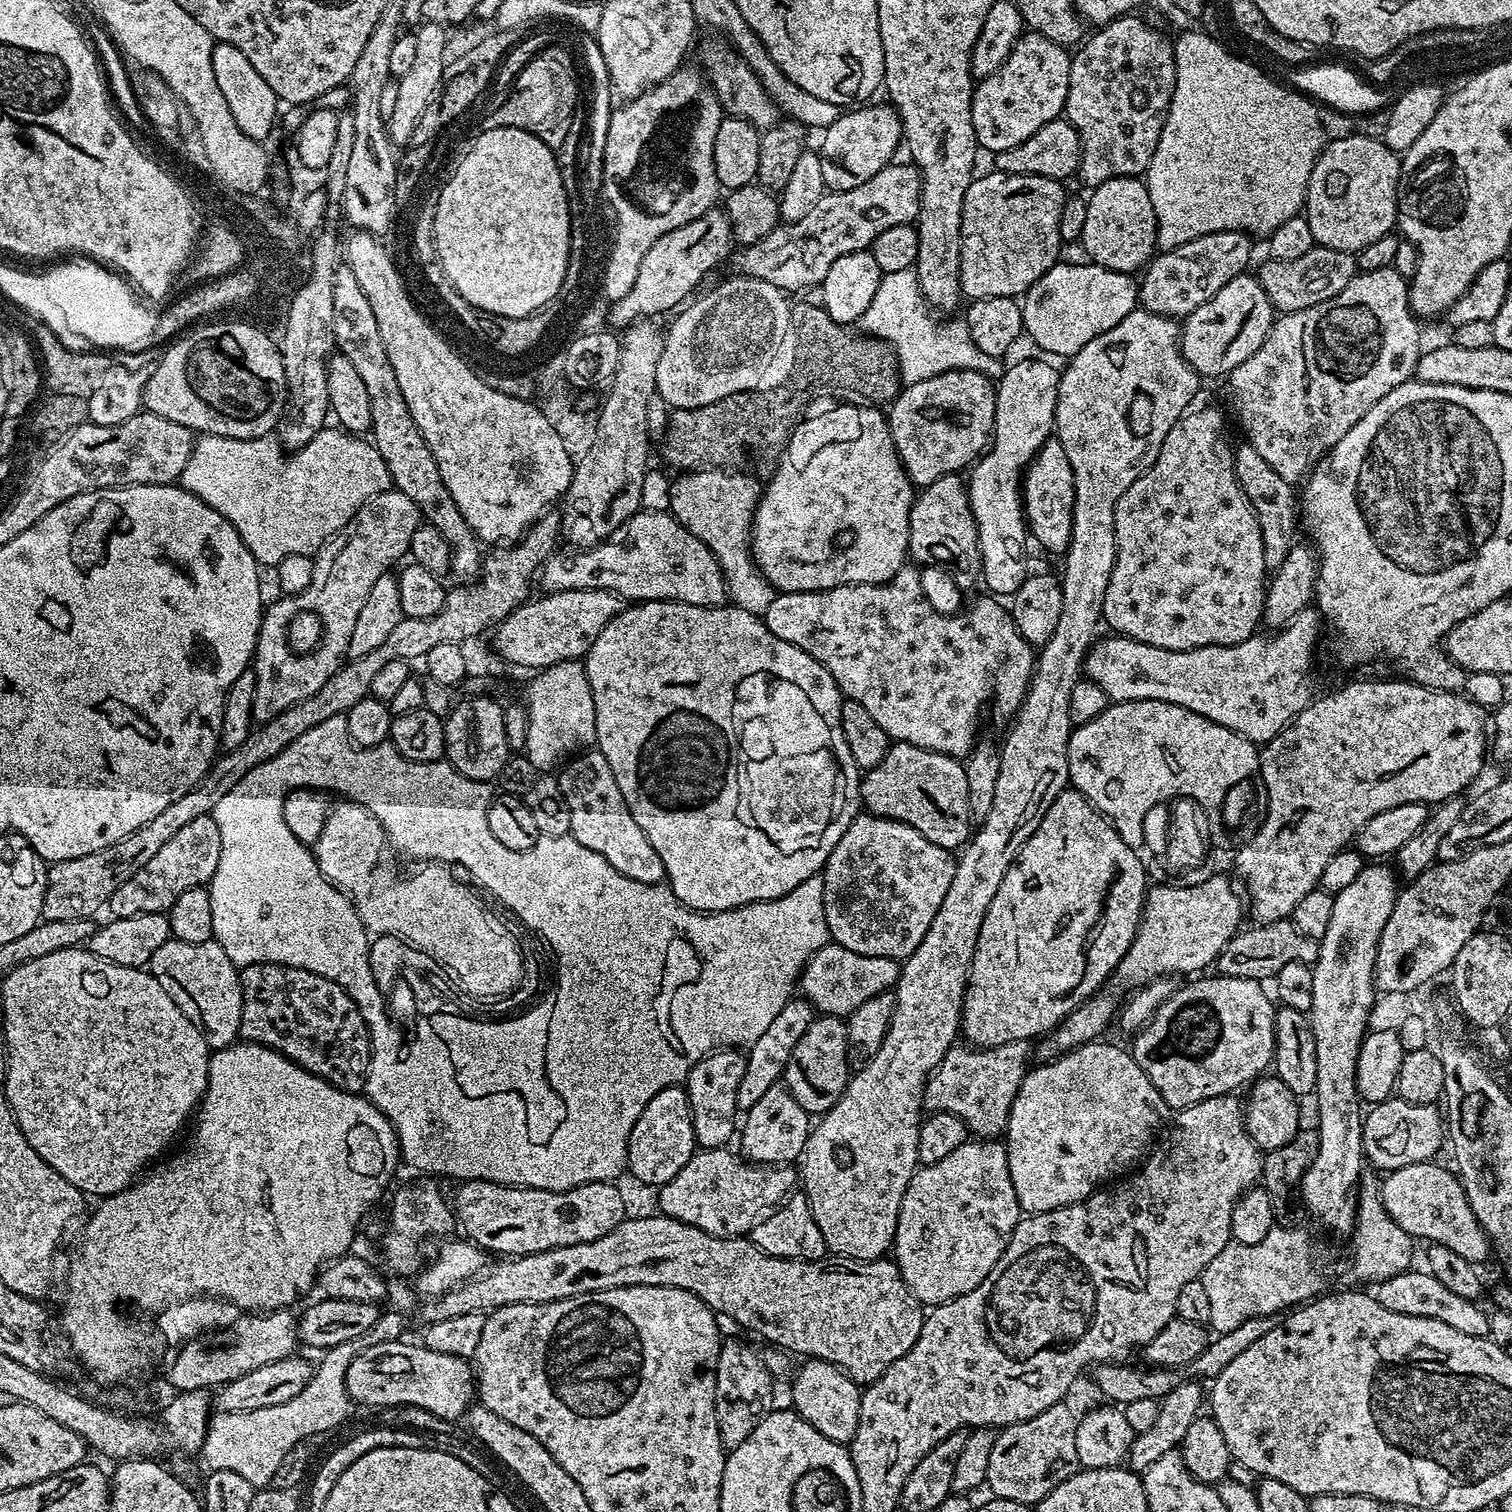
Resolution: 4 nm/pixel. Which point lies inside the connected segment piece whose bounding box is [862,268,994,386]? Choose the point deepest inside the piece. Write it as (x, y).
(924, 348)

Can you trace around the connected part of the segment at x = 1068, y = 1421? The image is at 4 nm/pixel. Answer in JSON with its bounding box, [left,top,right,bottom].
[986,1402,1080,1506]

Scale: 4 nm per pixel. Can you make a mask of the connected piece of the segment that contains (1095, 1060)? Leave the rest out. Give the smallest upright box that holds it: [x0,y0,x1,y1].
[1006,1043,1166,1213]

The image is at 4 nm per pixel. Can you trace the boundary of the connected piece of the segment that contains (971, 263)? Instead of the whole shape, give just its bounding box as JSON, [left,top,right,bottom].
[960,171,1066,301]

